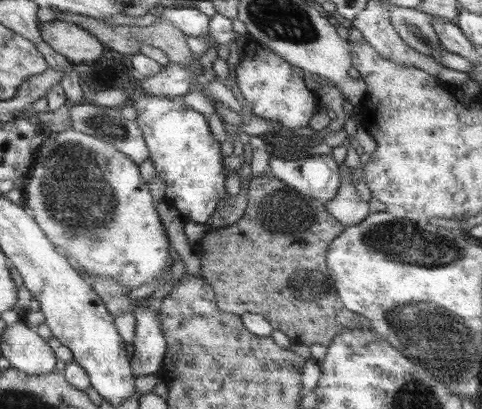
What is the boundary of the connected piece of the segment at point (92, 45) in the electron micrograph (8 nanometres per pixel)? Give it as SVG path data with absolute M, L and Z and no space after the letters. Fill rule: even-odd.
M61 20L38 24L43 40L75 65L92 62L103 54L104 44L77 24Z

